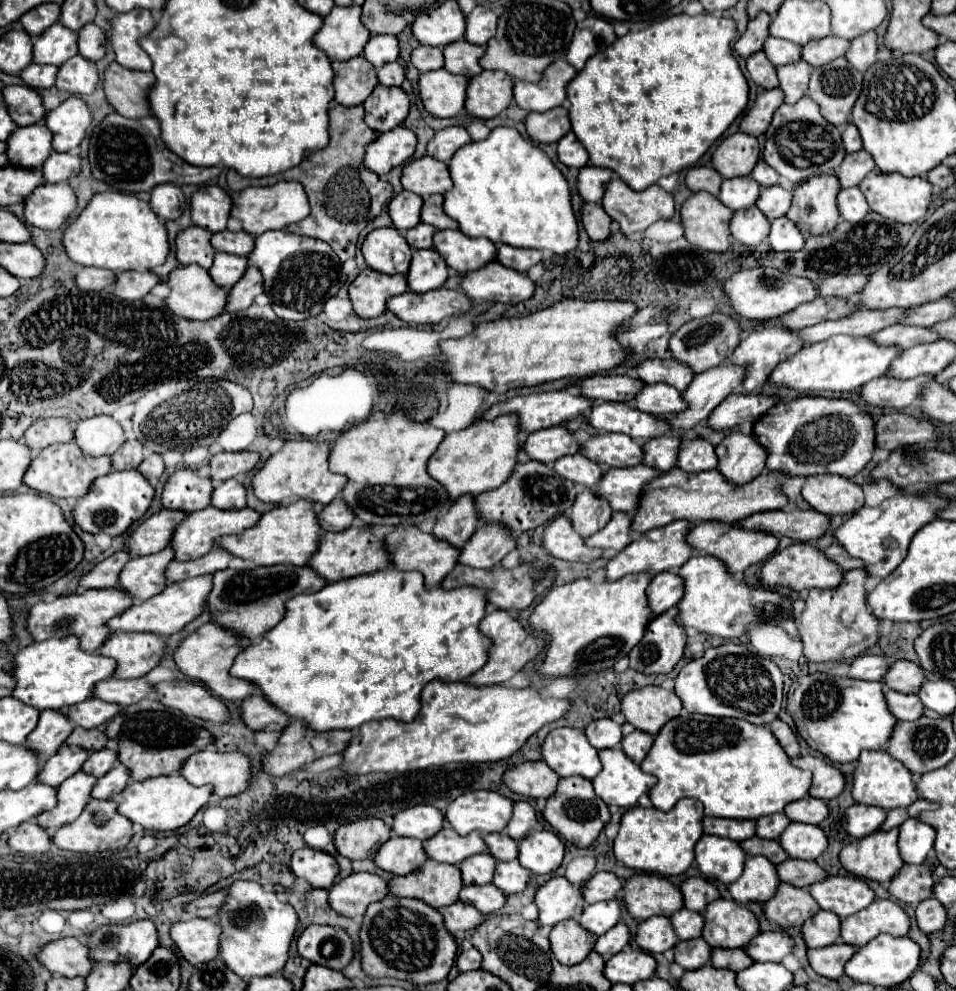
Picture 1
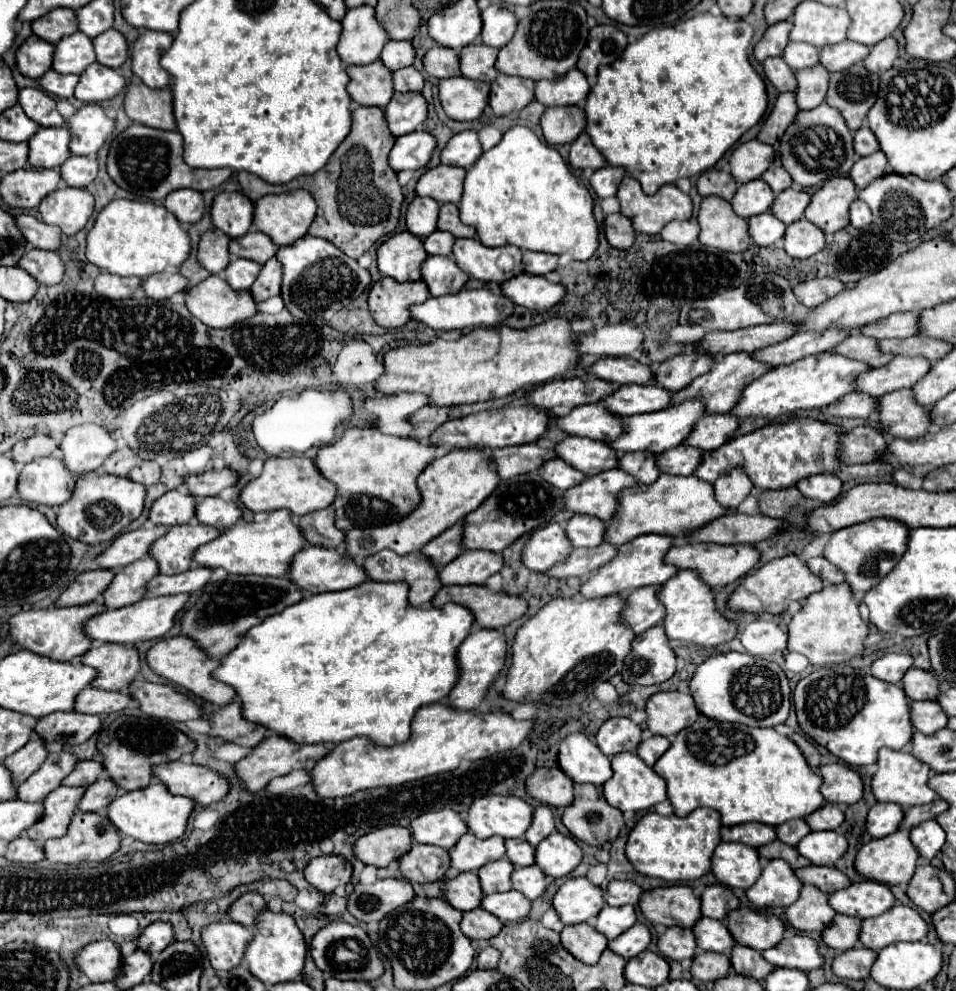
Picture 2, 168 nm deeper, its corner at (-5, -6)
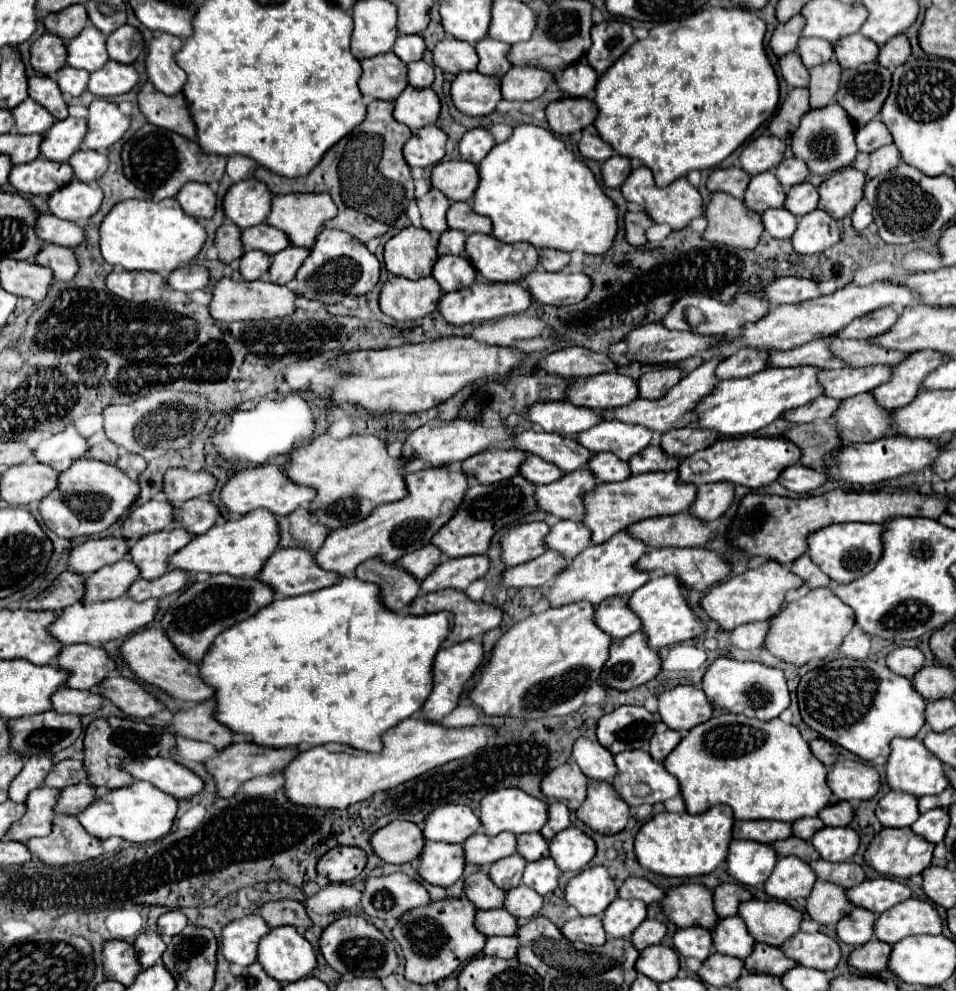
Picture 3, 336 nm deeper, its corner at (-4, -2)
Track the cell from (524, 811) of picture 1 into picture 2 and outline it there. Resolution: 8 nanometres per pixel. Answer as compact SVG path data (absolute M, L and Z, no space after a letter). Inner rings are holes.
M538 805L534 809L534 817L532 817L532 823L528 827L528 831L524 833L524 839L530 843L530 845L538 845L542 839L546 839L550 833L554 831L554 815L550 811L550 807L546 805Z

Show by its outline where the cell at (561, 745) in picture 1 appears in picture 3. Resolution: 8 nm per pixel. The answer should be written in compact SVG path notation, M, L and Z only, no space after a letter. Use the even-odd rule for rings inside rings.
M585 737L577 739L573 745L573 759L589 779L611 781L617 773L613 753L599 741L591 741Z

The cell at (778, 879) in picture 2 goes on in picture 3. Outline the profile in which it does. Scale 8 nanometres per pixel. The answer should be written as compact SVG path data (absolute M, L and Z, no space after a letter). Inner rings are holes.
M779 857L773 875L765 883L765 893L769 897L783 897L781 901L791 901L807 897L817 881L815 871L809 863L799 857Z

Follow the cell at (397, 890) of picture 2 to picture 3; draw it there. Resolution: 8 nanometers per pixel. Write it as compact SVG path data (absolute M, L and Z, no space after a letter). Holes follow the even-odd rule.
M405 873L369 877L361 901L365 913L379 919L399 919L403 913L429 903L427 889Z

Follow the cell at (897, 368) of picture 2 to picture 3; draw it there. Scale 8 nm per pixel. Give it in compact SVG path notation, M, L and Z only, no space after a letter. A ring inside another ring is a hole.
M865 367L865 369L823 369L817 373L817 381L823 387L825 397L833 397L837 401L867 393L877 383L885 383L889 379L889 367Z

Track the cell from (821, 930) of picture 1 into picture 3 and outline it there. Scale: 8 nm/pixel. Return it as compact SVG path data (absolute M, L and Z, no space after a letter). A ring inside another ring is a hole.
M855 907L841 923L837 923L837 935L843 943L849 945L863 945L873 939L875 915L865 911L863 907Z

